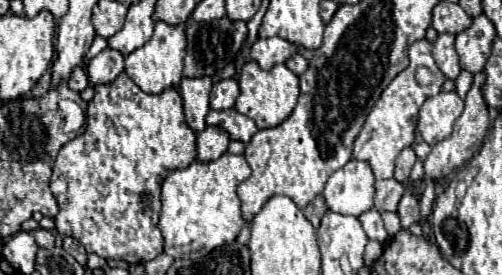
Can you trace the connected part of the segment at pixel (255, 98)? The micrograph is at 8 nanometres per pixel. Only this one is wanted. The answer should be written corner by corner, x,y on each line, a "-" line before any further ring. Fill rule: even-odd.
255,60
247,62
239,74
241,96
235,102
235,110
255,120
257,128
273,128
281,124
295,108
299,96
299,78
285,64
277,64
271,70
261,70

